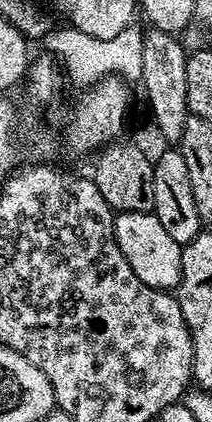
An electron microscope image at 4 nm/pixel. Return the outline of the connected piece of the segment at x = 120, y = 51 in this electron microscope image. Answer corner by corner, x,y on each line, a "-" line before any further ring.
132,24
117,32
109,40
97,40
97,36
85,36
85,32
70,28
52,28
41,40
42,45
47,45
56,59
67,61
65,74
72,78
82,88
90,88
96,82
108,76
122,76
124,79
142,79
141,48
143,47
143,30
138,25

